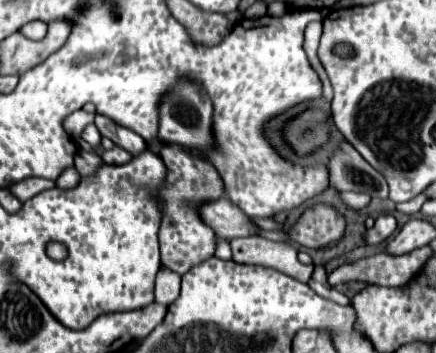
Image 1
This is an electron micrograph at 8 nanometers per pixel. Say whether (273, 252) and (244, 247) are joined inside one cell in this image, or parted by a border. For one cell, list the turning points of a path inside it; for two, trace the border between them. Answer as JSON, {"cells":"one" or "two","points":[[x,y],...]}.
{"cells":"one","points":[[259,251]]}

